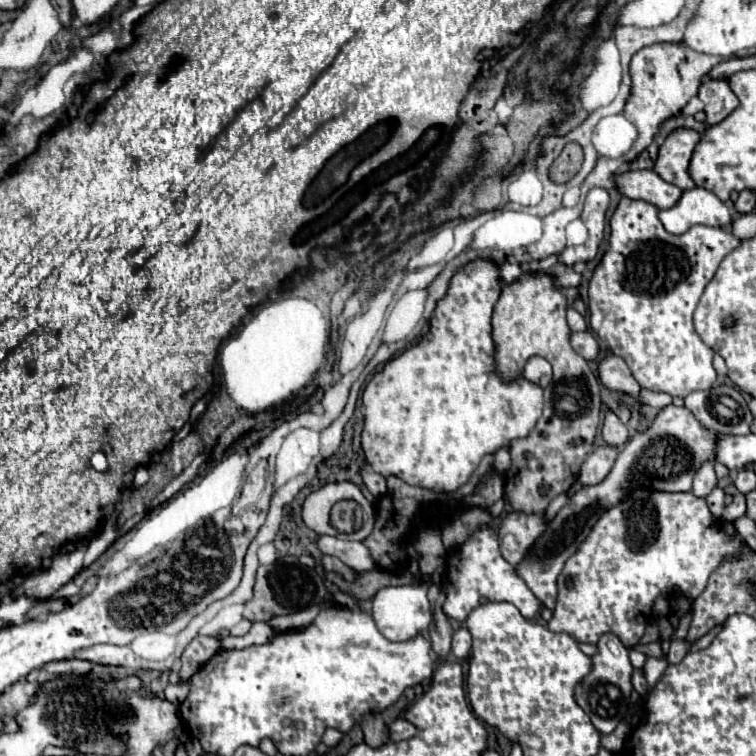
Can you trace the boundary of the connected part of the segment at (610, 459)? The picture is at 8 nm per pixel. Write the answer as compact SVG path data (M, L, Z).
M601 445L597 447L587 459L585 463L581 465L581 477L579 481L583 485L595 485L595 483L601 483L607 473L611 471L615 459L617 459L617 449L611 447L611 445Z

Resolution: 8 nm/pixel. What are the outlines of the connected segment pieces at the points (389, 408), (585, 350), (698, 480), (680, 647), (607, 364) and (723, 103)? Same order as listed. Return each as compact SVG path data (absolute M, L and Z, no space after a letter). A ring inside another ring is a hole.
M477 259L469 265L465 265L453 279L449 285L449 293L437 303L435 315L431 317L431 329L429 333L411 349L407 349L403 355L395 357L393 361L389 361L381 373L375 373L373 379L367 383L365 391L363 391L363 407L365 407L365 425L363 425L363 435L361 435L361 443L363 443L363 451L365 451L365 459L369 461L369 465L383 477L387 475L395 475L399 479L403 479L409 485L417 485L417 487L425 487L425 489L435 489L435 491L457 491L461 485L465 485L471 477L471 473L477 469L479 461L483 459L483 455L487 453L495 453L499 447L509 447L509 443L513 439L525 437L529 435L529 431L535 427L541 409L543 409L543 389L529 383L525 377L517 377L511 383L503 383L497 373L495 373L495 345L491 339L491 315L493 315L493 307L497 303L497 295L501 295L501 283L499 283L499 265L495 265L493 261L485 261L485 259Z
M581 331L581 333L571 333L571 347L585 359L597 359L599 347L595 337L589 331Z
M707 461L693 475L693 493L697 497L707 497L715 485L717 485L717 477L715 477L715 471L713 471L713 463Z
M673 641L669 647L669 655L667 655L667 663L681 663L683 657L687 655L687 649L691 647L689 641Z
M609 355L605 359L599 361L597 365L599 371L599 379L601 383L609 389L609 391L619 391L619 393L627 393L633 399L639 399L641 387L635 381L635 377L631 375L631 369L627 367L627 363L617 357L617 355Z
M709 79L699 87L699 99L705 103L705 123L717 125L739 107L739 99L725 79Z

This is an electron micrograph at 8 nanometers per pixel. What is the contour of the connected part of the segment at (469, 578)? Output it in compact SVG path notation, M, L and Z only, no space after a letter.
M481 527L475 531L457 551L447 553L447 571L443 577L443 585L447 591L447 599L443 611L449 619L465 621L469 611L479 605L479 597L489 597L489 601L507 601L513 603L523 617L531 619L543 603L529 591L525 581L515 573L513 565L509 565L499 553L499 539L491 527Z

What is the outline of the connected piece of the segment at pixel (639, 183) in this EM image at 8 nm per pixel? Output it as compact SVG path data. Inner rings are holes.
M627 171L615 177L617 191L629 199L641 199L657 209L669 209L681 197L681 189L665 183L655 171Z

